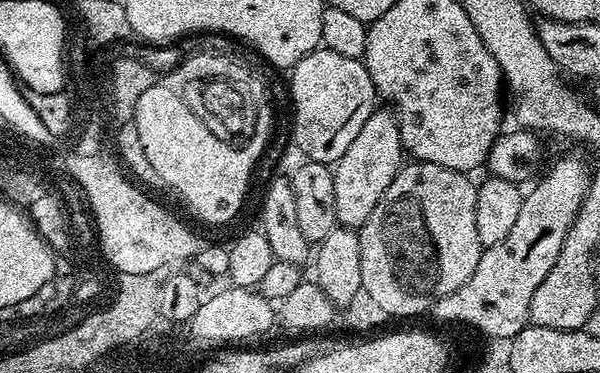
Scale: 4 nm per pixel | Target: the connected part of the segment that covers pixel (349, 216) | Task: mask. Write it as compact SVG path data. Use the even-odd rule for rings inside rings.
M386 107L375 108L373 115L360 127L360 135L352 139L348 151L333 166L334 170L334 220L342 227L360 227L372 215L384 191L396 179L404 164L404 150L398 120Z

